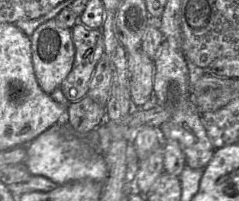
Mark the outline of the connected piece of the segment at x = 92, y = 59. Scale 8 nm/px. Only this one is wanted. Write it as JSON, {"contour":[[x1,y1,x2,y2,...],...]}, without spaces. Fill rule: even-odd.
{"contour":[[78,21,71,29,75,46,72,69,60,89,72,103,84,98,101,56,105,53,103,34,100,29,89,29]]}

